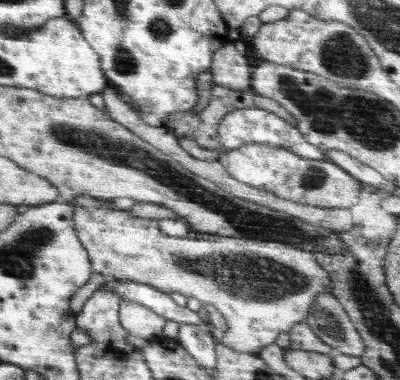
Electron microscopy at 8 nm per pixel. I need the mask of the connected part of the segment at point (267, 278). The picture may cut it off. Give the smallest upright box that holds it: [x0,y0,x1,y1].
[72,195,331,355]

